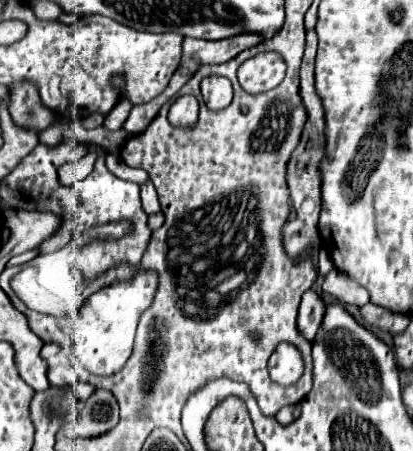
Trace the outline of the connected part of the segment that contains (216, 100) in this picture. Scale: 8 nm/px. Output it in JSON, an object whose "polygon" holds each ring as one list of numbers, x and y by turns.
{"polygon":[[207,76,201,80,201,94,209,110,221,110,231,104,233,88,231,82,223,76]]}

